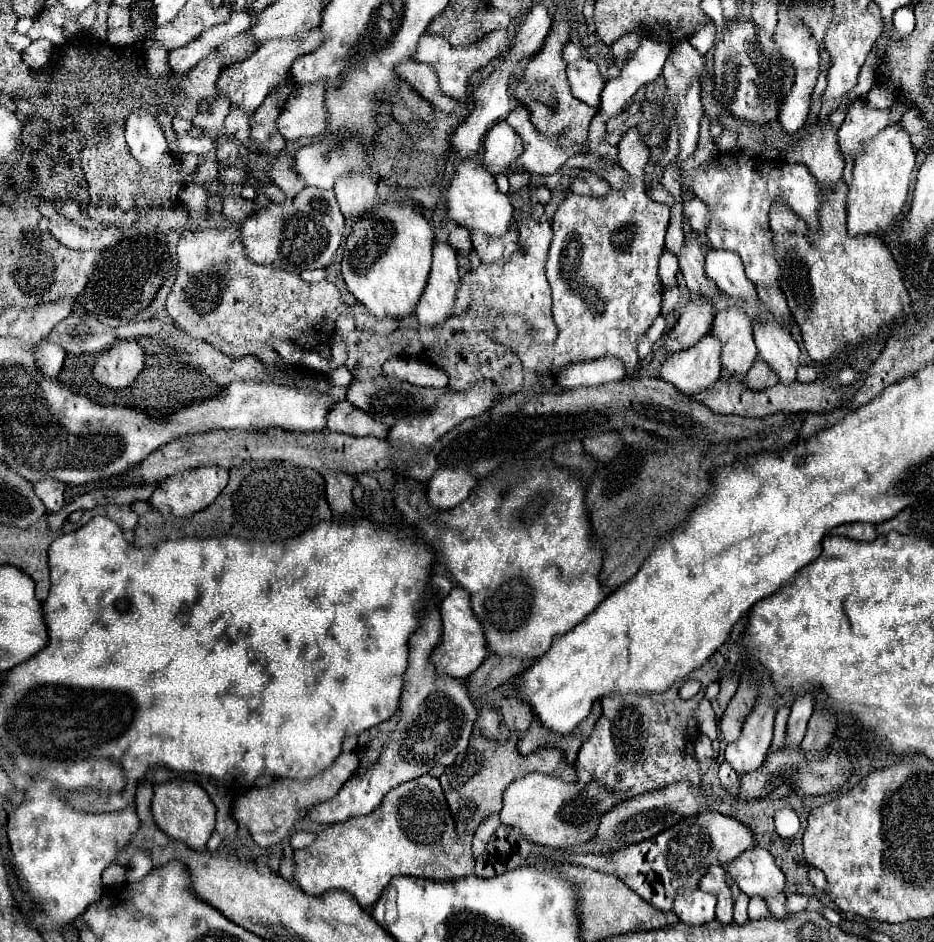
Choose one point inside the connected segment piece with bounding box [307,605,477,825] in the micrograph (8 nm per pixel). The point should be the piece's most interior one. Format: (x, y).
(437, 715)

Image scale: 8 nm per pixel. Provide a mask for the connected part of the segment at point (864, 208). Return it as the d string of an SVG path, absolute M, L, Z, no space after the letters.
M891 125L877 133L877 137L863 143L863 151L853 165L853 179L847 193L847 231L861 249L861 235L877 235L883 241L884 229L901 213L911 173L915 167L915 151L909 133L901 125Z

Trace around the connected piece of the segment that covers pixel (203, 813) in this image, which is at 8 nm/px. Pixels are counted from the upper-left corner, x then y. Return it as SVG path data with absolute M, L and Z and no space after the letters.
M173 779L161 785L155 785L155 795L153 795L153 817L155 823L159 825L161 831L165 831L169 837L187 843L193 849L203 851L207 839L215 831L215 807L207 807L205 801L211 801L209 795L201 785L189 785L193 781L185 779Z

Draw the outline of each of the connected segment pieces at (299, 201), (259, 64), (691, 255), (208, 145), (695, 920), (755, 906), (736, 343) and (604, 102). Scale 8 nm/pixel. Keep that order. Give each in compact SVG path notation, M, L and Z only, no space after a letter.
M305 187L293 197L287 195L283 203L271 203L249 215L241 223L241 239L251 261L299 273L301 269L323 269L331 263L341 243L343 225L335 193Z
M285 39L267 41L249 59L235 63L231 67L225 67L217 79L217 91L221 95L225 95L235 107L243 107L243 109L253 111L265 101L265 97L271 93L271 89L285 83L285 77L291 69L291 63L303 53L307 53L307 51L303 49L303 45L299 41L289 41L289 39L287 41Z
M687 239L685 245L675 255L679 259L679 271L683 273L689 291L711 301L719 301L721 299L719 289L713 287L713 281L709 281L703 271L705 255L701 251L701 245L695 239Z
M210 134L202 135L200 137L193 137L193 143L189 145L191 153L194 155L203 155L210 151L214 151L216 148L217 139L211 136Z
M701 889L689 891L681 897L675 897L673 913L677 913L679 921L689 925L703 925L715 919L717 897L713 893L703 893Z
M753 897L749 901L749 919L761 919L761 917L769 917L767 905L761 897Z
M727 307L713 319L713 335L723 343L721 363L731 375L745 375L757 359L753 341L753 321L739 307Z
M643 37L639 41L637 51L633 51L633 55L625 61L625 65L621 67L619 77L609 79L605 83L605 89L601 93L601 105L599 105L599 113L603 115L603 119L611 119L611 117L619 115L625 107L631 105L633 95L637 93L639 87L643 87L643 85L647 85L647 83L651 83L651 81L655 81L659 77L659 73L663 69L663 63L665 63L665 59L669 55L669 49L671 49L669 45L665 45L665 43L661 43L661 41L653 39L653 37Z

